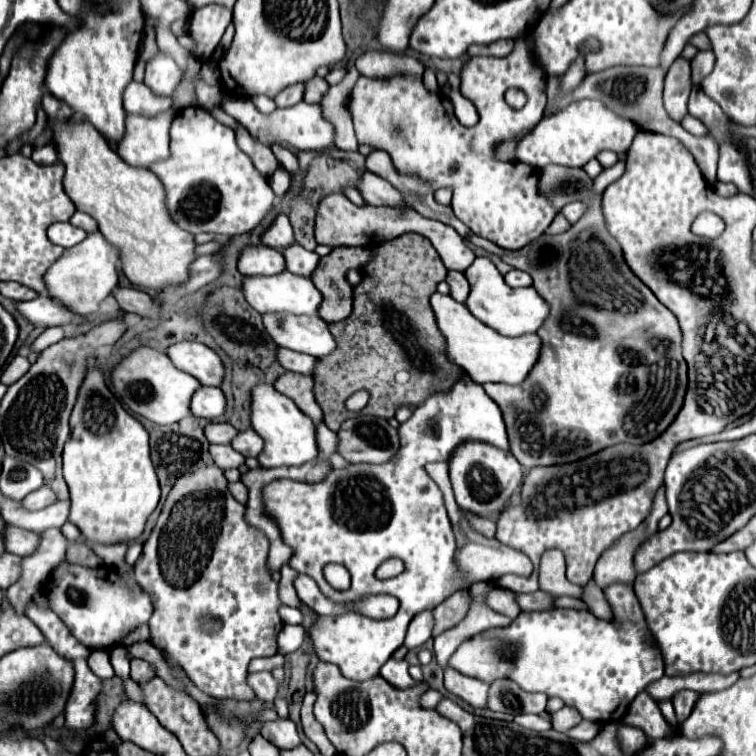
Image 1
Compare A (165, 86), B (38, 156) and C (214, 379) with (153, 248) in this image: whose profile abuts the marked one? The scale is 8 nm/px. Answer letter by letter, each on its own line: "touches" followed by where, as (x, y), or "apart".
A: apart
B: touches (57, 150)
C: apart

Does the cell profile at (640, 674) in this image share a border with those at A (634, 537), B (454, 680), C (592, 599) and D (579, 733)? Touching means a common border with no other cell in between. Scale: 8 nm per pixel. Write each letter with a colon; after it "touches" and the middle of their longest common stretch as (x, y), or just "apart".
A: touches (619, 584)
B: touches (468, 675)
C: touches (611, 608)
D: touches (592, 721)

